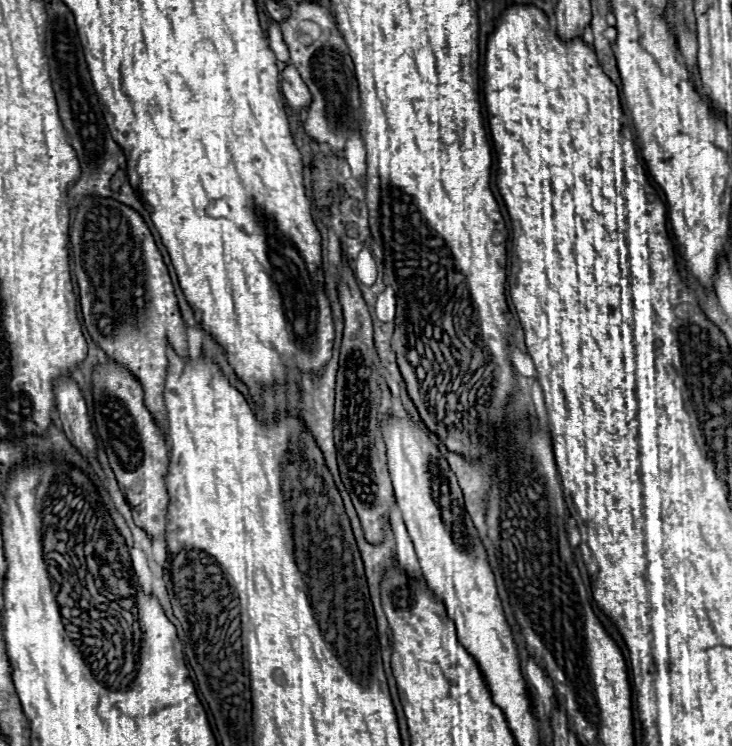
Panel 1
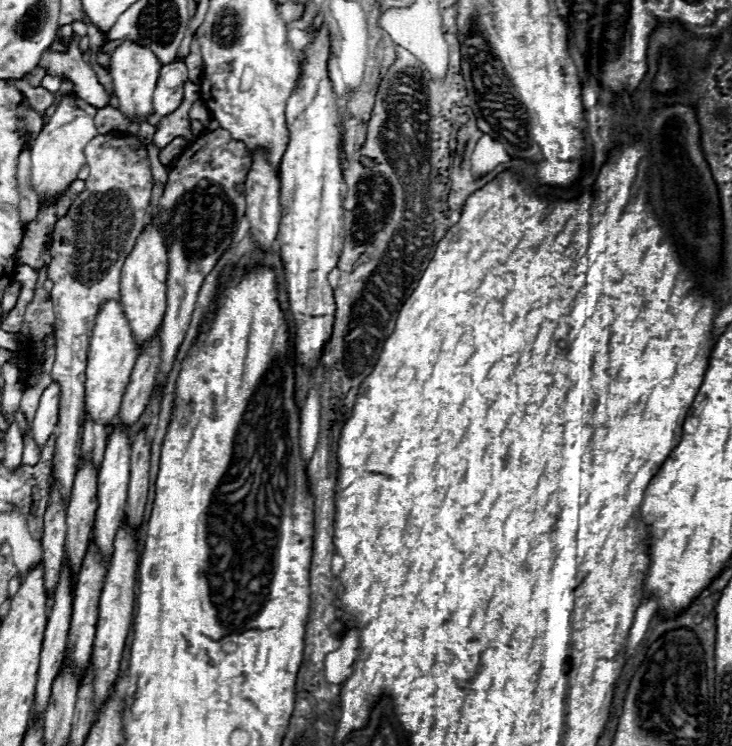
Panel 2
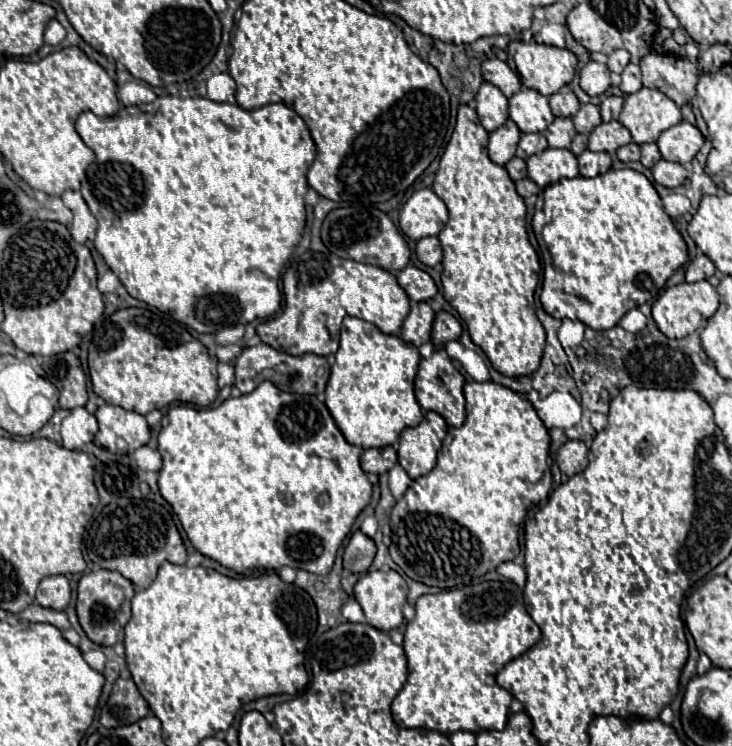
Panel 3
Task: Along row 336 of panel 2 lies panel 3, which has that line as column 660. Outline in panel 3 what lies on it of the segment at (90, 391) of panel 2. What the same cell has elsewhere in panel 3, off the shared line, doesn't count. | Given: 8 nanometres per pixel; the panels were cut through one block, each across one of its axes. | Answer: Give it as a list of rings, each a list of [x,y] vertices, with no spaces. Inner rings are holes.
[[[642,88],[624,98],[620,122],[630,130],[636,144],[646,144],[656,142],[664,130],[682,122],[682,112],[660,90]]]

